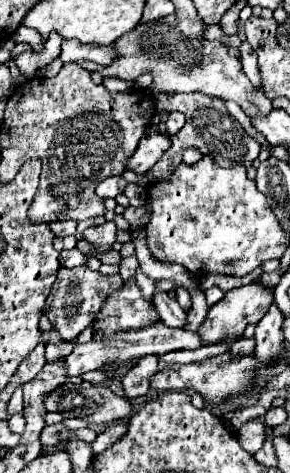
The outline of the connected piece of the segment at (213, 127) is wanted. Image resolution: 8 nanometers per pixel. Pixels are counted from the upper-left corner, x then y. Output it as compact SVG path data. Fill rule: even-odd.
M159 92L153 98L155 98L155 108L157 110L179 110L187 116L187 122L185 122L183 130L179 130L171 138L171 148L163 152L163 158L159 158L159 162L147 172L147 174L151 174L149 176L151 182L157 182L159 178L169 178L173 174L175 166L179 166L181 152L187 146L195 146L203 154L209 154L223 168L237 166L237 164L243 164L243 162L253 162L257 158L259 142L245 132L245 128L227 112L227 108L223 106L223 102L219 98L211 98L211 96L199 94L199 92L169 94L169 96L163 96L163 92Z

